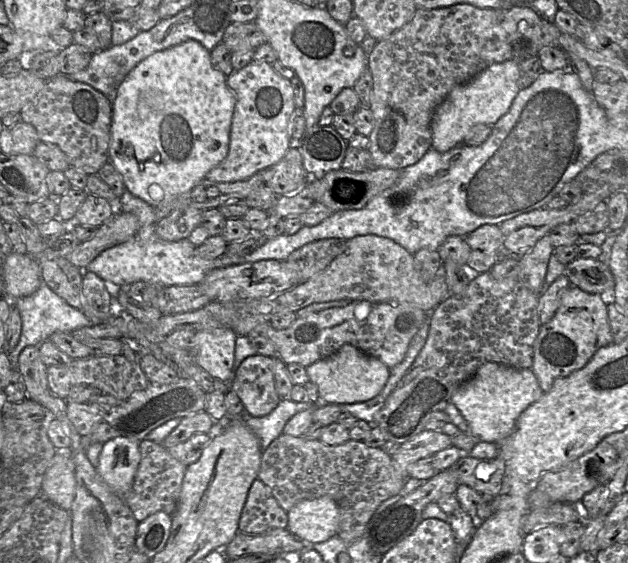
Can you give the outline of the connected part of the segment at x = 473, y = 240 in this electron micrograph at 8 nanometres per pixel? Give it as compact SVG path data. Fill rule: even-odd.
M485 224L465 236L471 248L465 266L482 273L490 271L496 263L496 251L503 245L503 234L498 224Z

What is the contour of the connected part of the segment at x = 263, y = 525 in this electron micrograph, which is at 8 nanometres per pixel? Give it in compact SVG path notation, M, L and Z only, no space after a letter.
M261 480L252 483L242 509L238 530L244 534L262 534L272 529L285 529L288 514Z

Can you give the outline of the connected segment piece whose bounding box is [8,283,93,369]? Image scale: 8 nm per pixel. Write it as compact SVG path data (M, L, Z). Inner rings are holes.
M44 283L32 295L11 301L18 309L22 321L19 342L15 349L8 354L12 369L17 368L19 355L24 348L38 346L43 341L49 340L55 332L71 333L78 328L93 326L91 320L81 310L70 306Z

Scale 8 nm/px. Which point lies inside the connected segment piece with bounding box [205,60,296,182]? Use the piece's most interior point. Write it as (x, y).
(260, 135)

